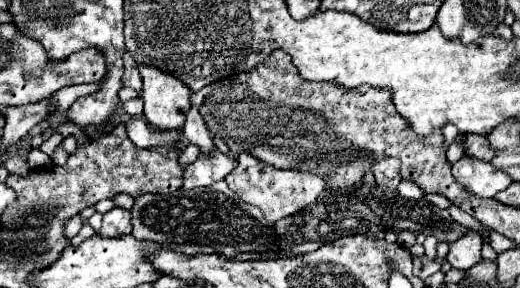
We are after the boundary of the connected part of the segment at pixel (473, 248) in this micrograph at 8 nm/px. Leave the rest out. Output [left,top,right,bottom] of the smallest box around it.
[446,231,482,271]

